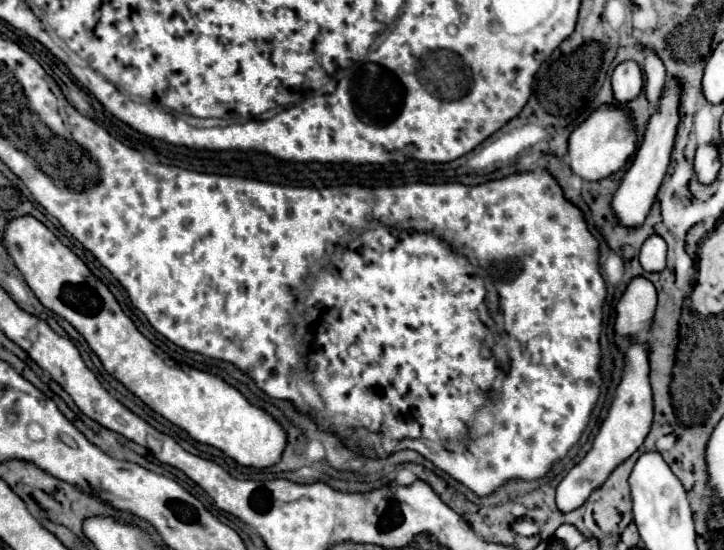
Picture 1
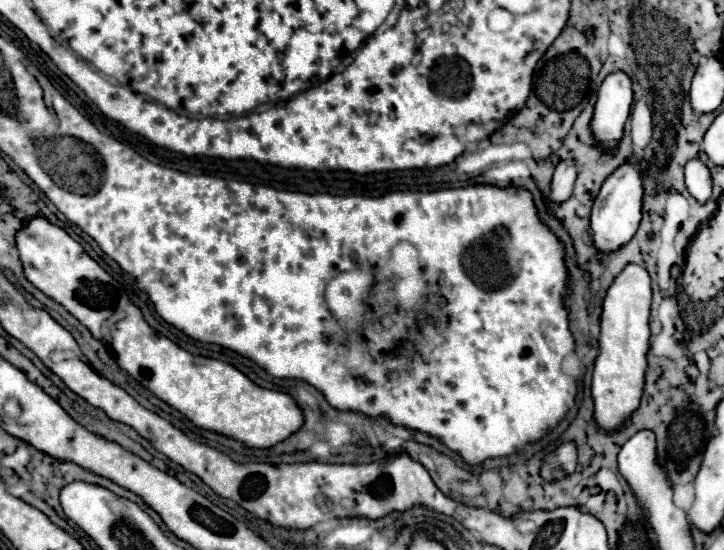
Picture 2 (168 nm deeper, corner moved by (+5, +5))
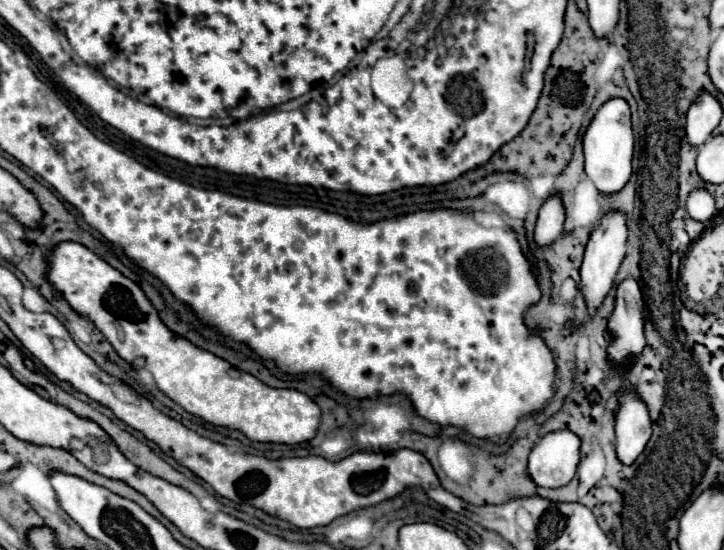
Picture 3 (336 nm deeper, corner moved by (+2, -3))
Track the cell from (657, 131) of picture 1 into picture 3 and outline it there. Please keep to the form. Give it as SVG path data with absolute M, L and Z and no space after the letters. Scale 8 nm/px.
M610 212L606 214L598 228L592 232L586 252L584 252L584 262L580 268L580 290L584 294L584 302L588 310L598 308L604 298L608 296L612 284L614 284L614 276L620 268L620 262L626 254L626 240L628 240L628 226L626 226L626 218L620 212Z

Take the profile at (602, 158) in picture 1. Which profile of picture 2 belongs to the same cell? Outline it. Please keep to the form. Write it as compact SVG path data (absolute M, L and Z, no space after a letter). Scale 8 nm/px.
M561 160L559 166L555 168L553 180L551 180L551 200L553 202L563 202L571 196L571 188L577 178L577 164L575 160Z

